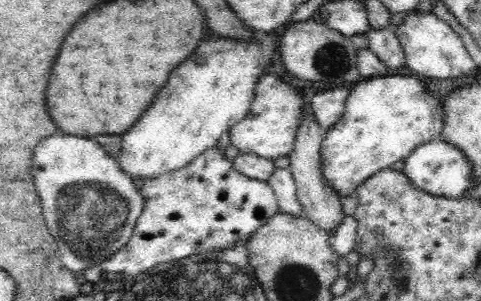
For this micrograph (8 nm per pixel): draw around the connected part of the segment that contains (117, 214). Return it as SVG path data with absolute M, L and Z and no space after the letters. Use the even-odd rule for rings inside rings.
M56 131L56 135L42 139L34 149L31 172L45 222L59 246L61 261L68 270L84 272L88 267L107 261L116 251L128 244L136 219L144 209L144 196L141 190L134 186L130 175L118 166L118 161L112 159L96 141Z

